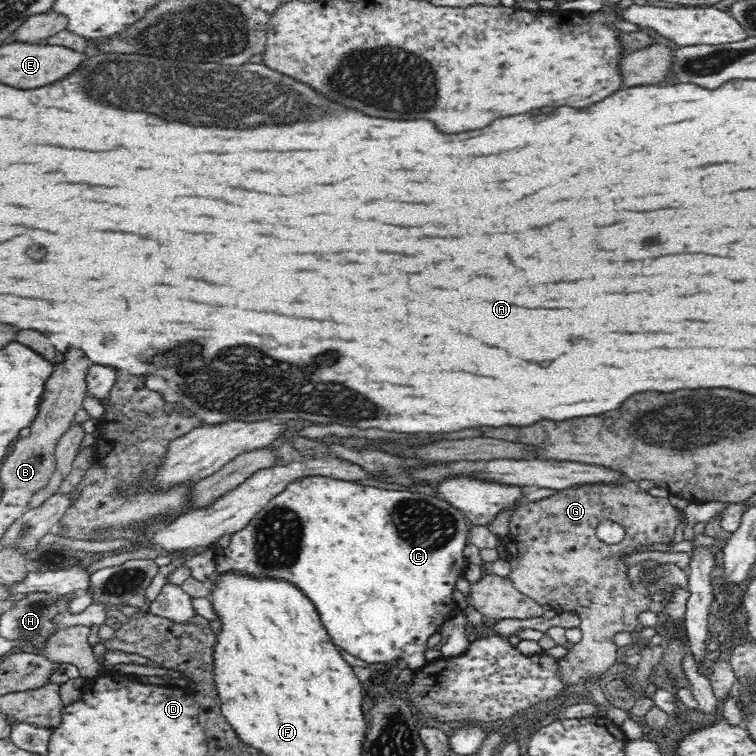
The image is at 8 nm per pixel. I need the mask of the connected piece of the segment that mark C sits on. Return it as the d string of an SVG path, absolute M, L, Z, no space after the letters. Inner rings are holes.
M305 476L290 481L290 484L280 494L274 495L274 498L253 517L253 520L244 529L231 535L230 544L225 550L216 550L218 568L216 568L215 575L228 569L234 569L250 575L290 580L314 602L324 629L337 647L344 648L352 656L361 658L369 664L390 661L400 656L404 658L411 669L418 669L427 662L424 652L430 648L427 644L428 637L437 636L447 614L458 608L452 600L451 594L456 578L463 576L466 565L469 563L463 556L462 550L469 541L470 528L469 520L458 508L438 496L432 496L432 494L410 492L410 490L382 490L382 488L334 480L330 477Z

